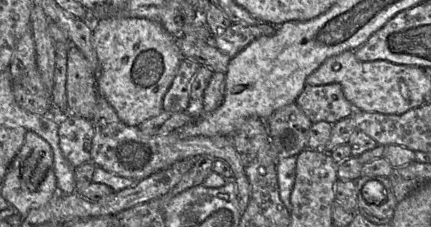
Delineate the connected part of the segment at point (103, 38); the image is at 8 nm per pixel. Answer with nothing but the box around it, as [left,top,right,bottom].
[91,16,184,127]

